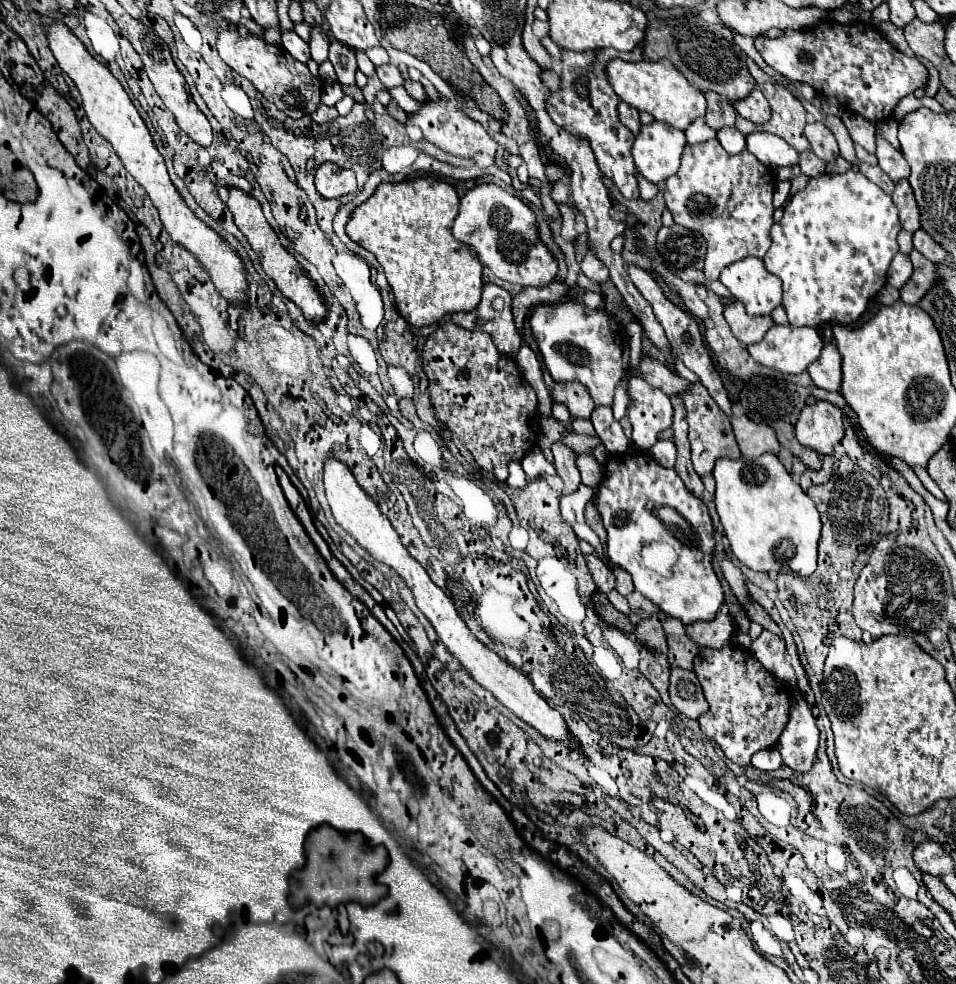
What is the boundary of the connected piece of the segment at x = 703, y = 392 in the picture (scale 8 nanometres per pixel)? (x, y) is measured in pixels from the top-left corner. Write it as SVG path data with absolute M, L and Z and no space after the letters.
M691 382L691 392L681 392L677 394L687 410L687 424L689 424L689 444L691 444L691 456L693 456L693 466L699 476L711 474L715 460L717 458L729 458L729 460L739 460L741 452L737 446L737 440L733 436L733 428L729 418L719 410L715 400L711 400L707 388L703 388L703 382Z

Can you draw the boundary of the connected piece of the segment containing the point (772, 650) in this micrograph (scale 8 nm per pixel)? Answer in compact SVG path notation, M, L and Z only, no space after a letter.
M763 630L761 636L751 644L753 656L767 668L767 672L779 676L779 682L795 688L795 670L787 660L785 640L769 630Z

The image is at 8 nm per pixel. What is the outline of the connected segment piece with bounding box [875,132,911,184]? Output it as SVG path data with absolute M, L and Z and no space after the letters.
M879 132L875 134L875 138L877 138L877 160L879 160L879 166L881 166L881 170L897 184L899 180L903 180L903 178L907 178L909 174L911 174L911 168L909 168L909 164L907 164L907 160L903 158L903 154L901 152L897 152Z

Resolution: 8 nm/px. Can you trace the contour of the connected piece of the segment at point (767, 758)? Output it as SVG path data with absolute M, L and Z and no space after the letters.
M775 746L771 748L765 748L765 750L759 750L755 756L753 756L753 762L751 762L757 770L765 770L765 772L771 772L771 770L777 770L783 760L779 756L779 750Z

